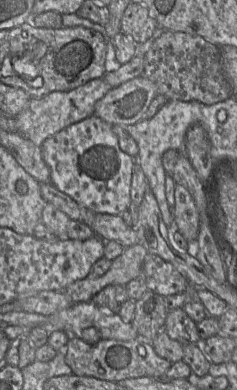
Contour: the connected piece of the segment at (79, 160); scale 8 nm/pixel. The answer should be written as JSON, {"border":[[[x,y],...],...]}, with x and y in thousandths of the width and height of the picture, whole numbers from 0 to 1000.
{"border":[[[392,292],[203,351],[169,379],[211,433],[215,469],[342,528],[401,546],[506,551],[553,523],[553,464],[574,410],[506,382],[477,321]]]}

